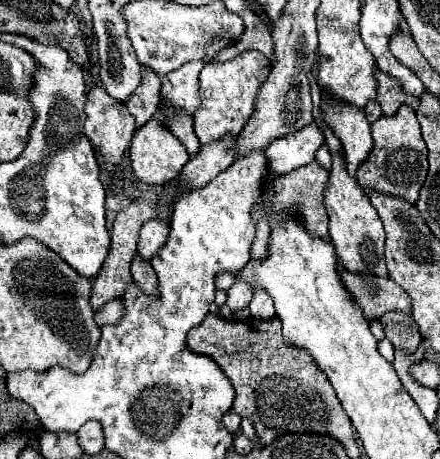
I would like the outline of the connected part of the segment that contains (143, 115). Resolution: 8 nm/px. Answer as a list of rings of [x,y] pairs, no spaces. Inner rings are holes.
[[[143,69],[141,85],[127,101],[127,109],[137,119],[137,127],[147,123],[153,117],[155,105],[157,105],[157,85],[161,83],[161,77],[153,69]]]

